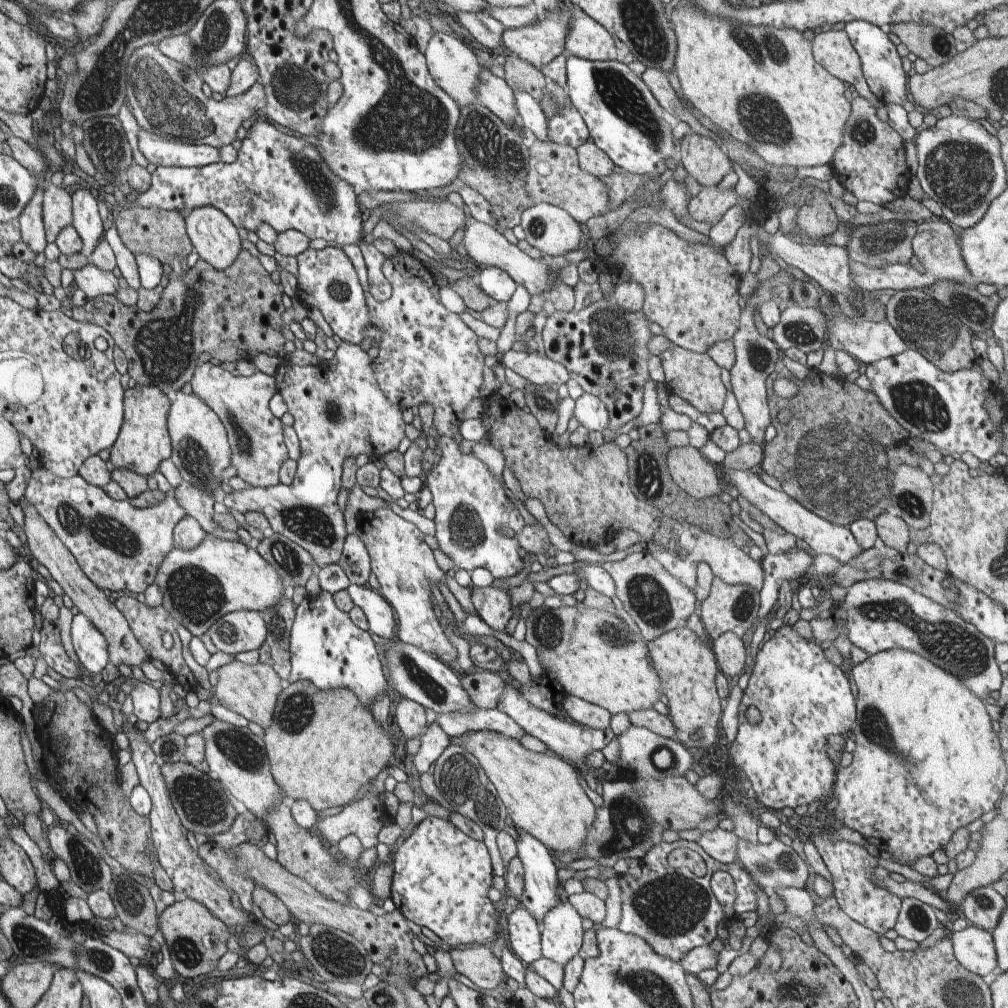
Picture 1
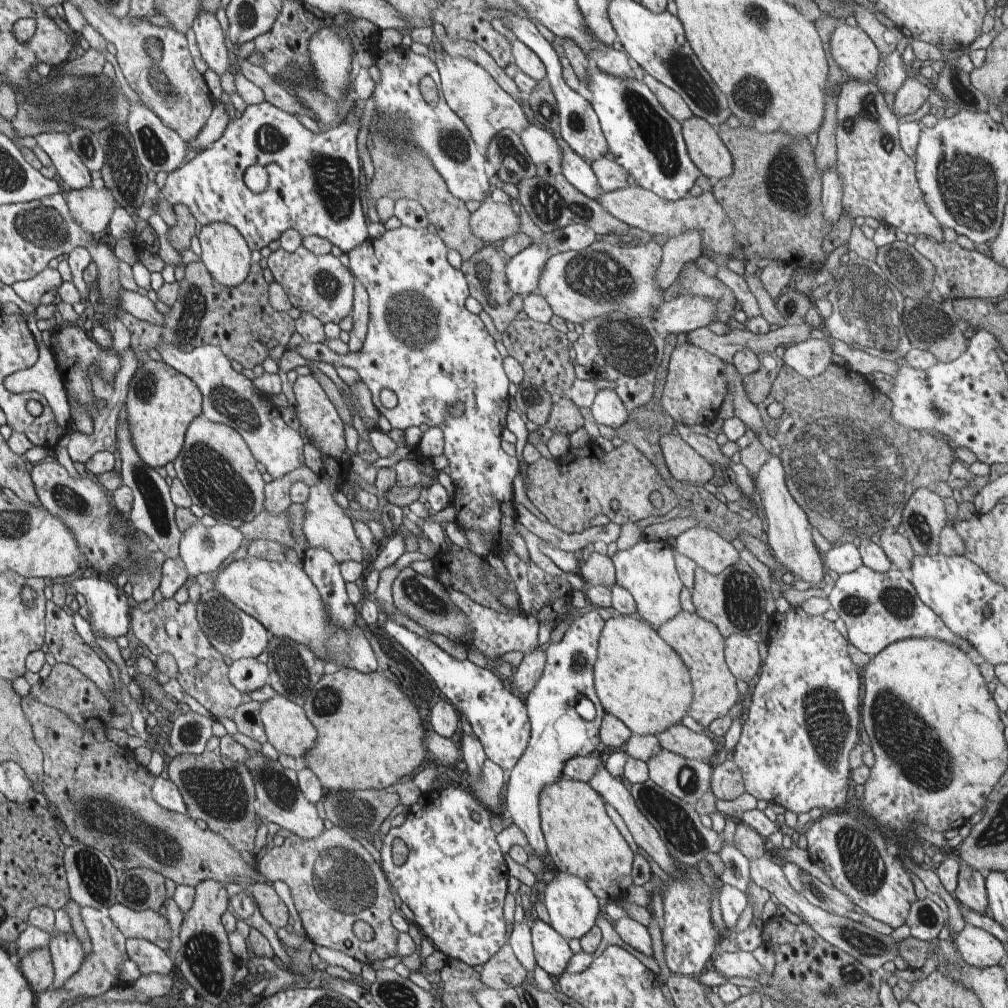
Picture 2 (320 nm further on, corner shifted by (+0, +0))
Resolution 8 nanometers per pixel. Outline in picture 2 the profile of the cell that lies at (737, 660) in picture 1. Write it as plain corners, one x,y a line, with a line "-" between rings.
733,634
725,640
725,659
737,680
748,684
756,681
761,670
760,650
752,637

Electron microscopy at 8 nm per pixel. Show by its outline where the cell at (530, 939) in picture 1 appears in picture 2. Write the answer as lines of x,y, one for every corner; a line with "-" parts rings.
543,920
531,924
531,939
537,965
552,978
558,980
566,972
569,960
574,956
569,942

